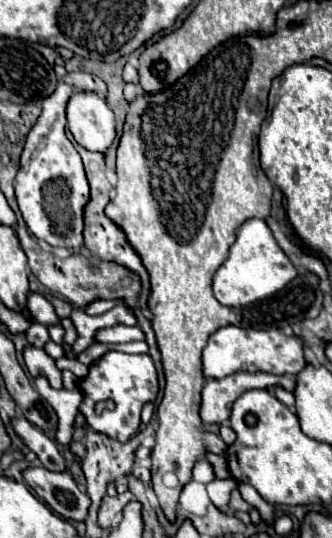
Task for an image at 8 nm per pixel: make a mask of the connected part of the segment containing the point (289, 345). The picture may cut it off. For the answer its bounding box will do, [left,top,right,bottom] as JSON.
[202,326,306,378]

